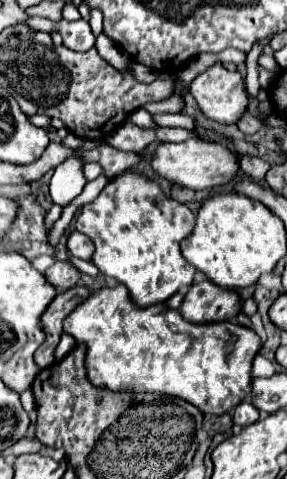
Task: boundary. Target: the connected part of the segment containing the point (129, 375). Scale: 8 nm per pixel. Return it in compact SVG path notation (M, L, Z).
M124 284L94 292L84 304L64 318L64 332L74 336L78 344L86 344L86 366L92 384L104 384L114 392L156 392L178 396L196 404L204 414L214 416L230 412L250 396L252 360L260 352L262 344L254 330L230 320L192 324L186 322L178 310L170 310L166 304L140 308L130 300Z

